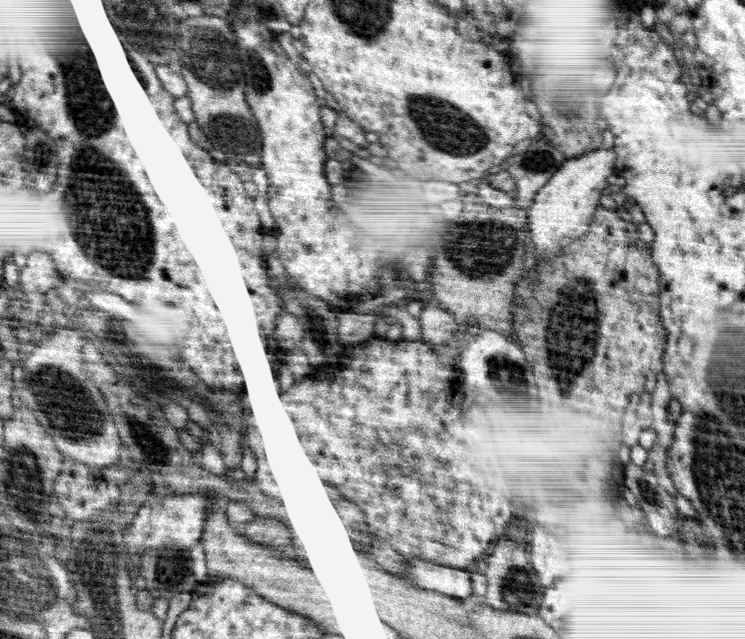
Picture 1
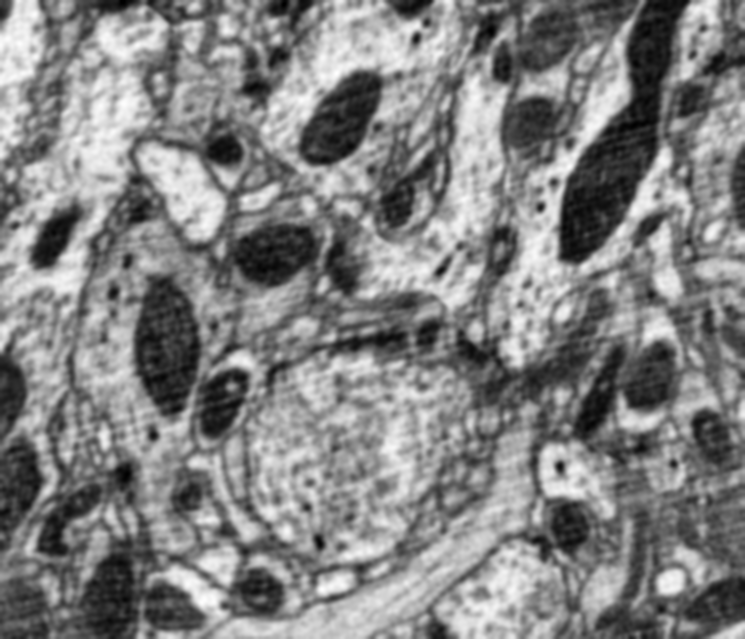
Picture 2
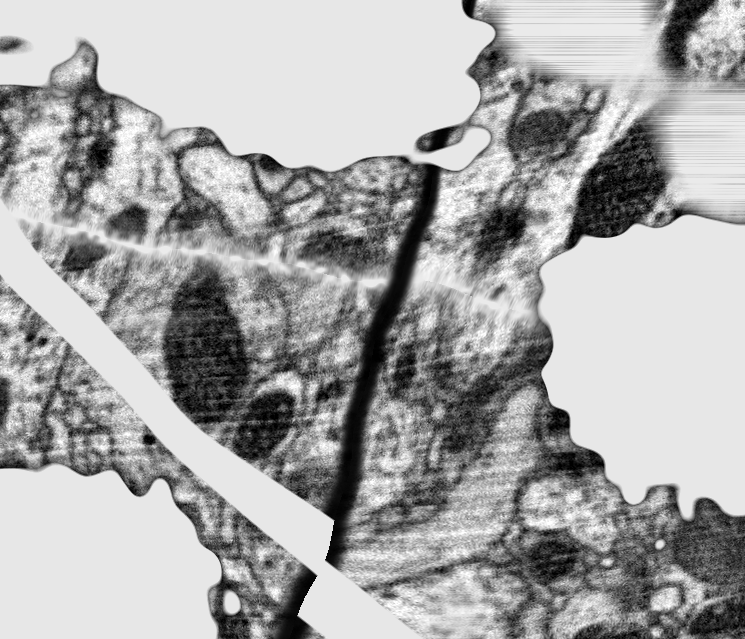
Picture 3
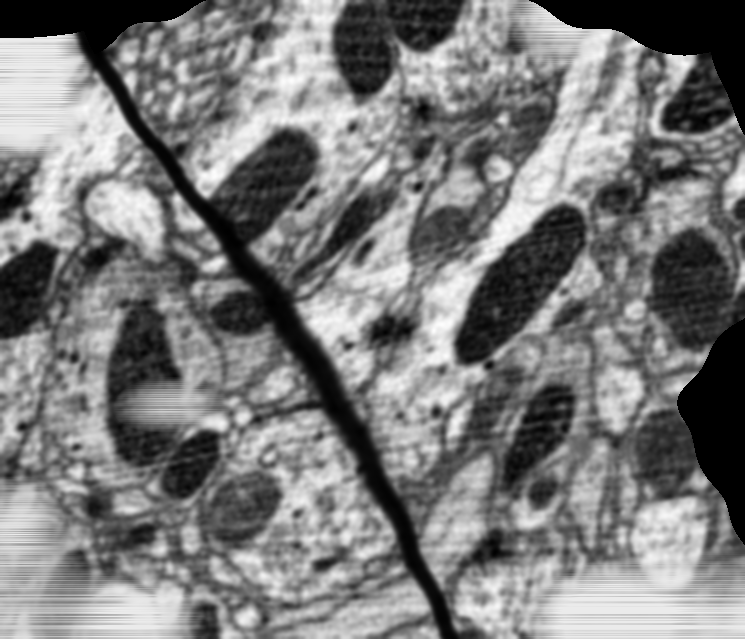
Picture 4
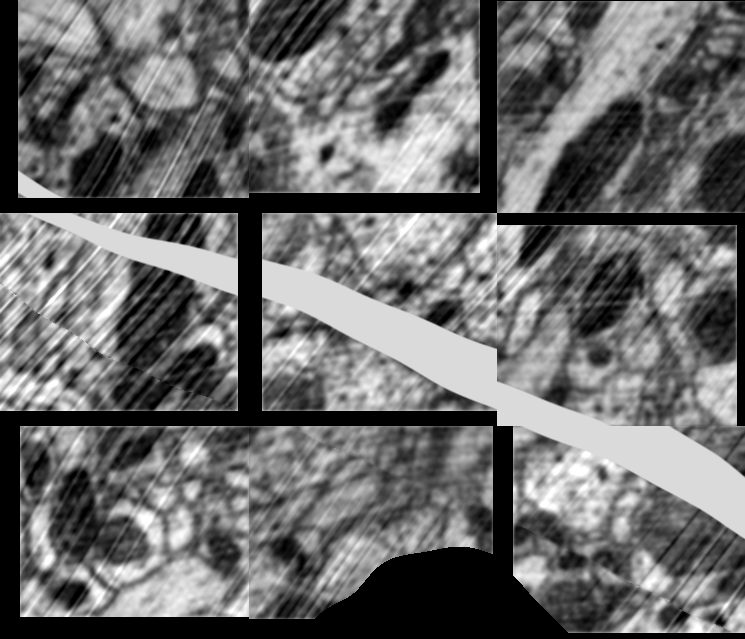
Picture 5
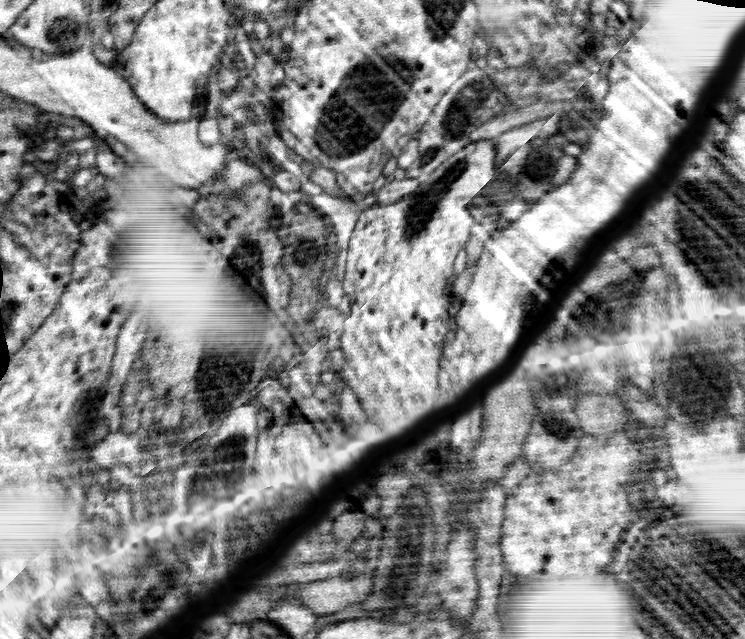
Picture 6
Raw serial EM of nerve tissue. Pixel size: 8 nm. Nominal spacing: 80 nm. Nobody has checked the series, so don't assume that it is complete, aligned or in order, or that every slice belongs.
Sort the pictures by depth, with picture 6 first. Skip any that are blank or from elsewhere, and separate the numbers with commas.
6, 5, 4, 3, 2, 1

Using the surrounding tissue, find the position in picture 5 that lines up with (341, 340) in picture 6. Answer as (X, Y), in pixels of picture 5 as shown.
(345, 231)

